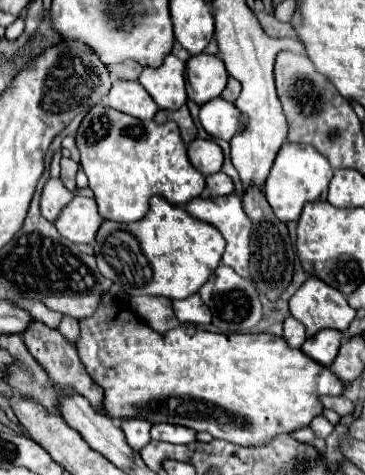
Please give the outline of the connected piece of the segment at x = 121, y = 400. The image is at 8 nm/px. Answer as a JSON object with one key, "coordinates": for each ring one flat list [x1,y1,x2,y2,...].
{"coordinates":[[109,294,101,296,101,302,95,310,93,316,89,318,81,318,79,320,79,338,75,342,75,348,79,352,79,358,87,370,87,374,93,378,93,382,103,388,103,404,101,404,101,412,113,420,129,420,129,418,141,418,147,420,151,424,179,424,185,428,191,428,195,432,209,432,213,438,223,438,227,442,239,444,239,446,263,446,267,444,271,438,279,436,279,434,289,434,297,428,309,426,309,422,321,414,323,406,319,402,319,396,329,394,329,396,341,396,345,386,339,384,339,378,325,366,319,366,317,362,313,362,311,358,307,358,301,350,297,348,289,348,287,342,279,336,271,336,271,334,219,334,219,332,207,332,201,328,195,328,191,324,181,324,175,330,167,332,165,336,157,334,155,330,151,330,129,306,129,302,121,302]]}

